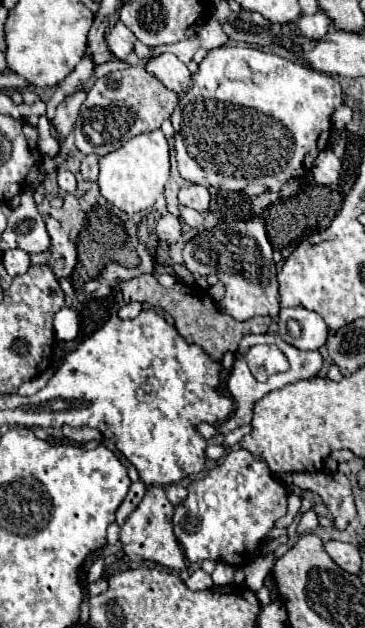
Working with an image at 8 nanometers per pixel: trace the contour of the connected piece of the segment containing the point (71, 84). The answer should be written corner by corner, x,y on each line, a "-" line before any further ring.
86,51
86,55
84,55
84,59
76,65
76,69
60,83
60,87
56,89
56,93
52,95
54,97
54,105
48,105
50,109
48,109
48,119
52,119
52,113
54,113
54,107
58,105
58,103
62,103
62,99
68,95
68,93
74,93
76,89
80,89
80,87
84,87
86,85
86,81
90,79
90,75
92,75
92,69
94,69
94,63
92,63
92,53
90,51

